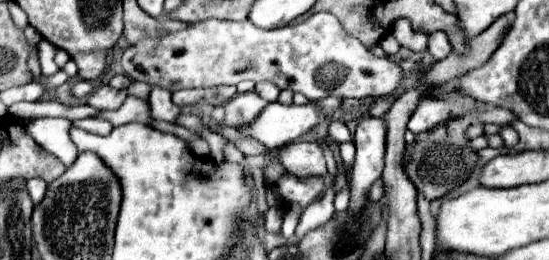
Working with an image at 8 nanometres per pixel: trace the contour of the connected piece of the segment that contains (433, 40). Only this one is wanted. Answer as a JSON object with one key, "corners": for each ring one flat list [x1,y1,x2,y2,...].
{"corners":[[434,31,434,33,430,35,428,51,430,51,436,59,444,59,444,57,448,57,448,55,452,53,452,45,450,45,450,41,448,41,448,37,446,37,444,31]]}

